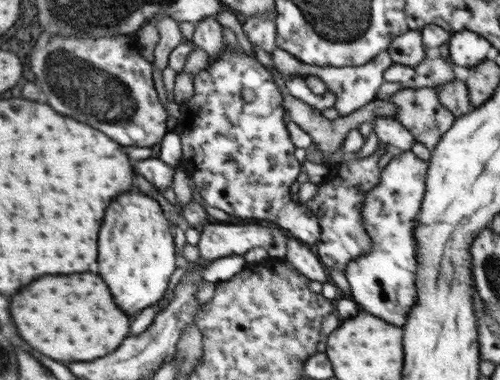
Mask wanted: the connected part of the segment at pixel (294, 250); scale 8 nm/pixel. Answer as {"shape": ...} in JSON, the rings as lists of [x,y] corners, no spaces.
{"shape":[[[287,233],[286,237],[285,260],[292,262],[310,281],[318,281],[321,284],[328,281],[327,271],[314,250]]]}

